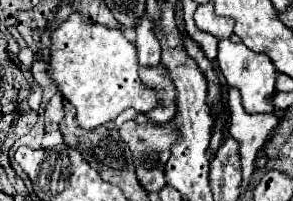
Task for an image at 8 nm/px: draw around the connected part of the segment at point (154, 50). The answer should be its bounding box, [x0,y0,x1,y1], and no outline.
[135,17,161,67]

